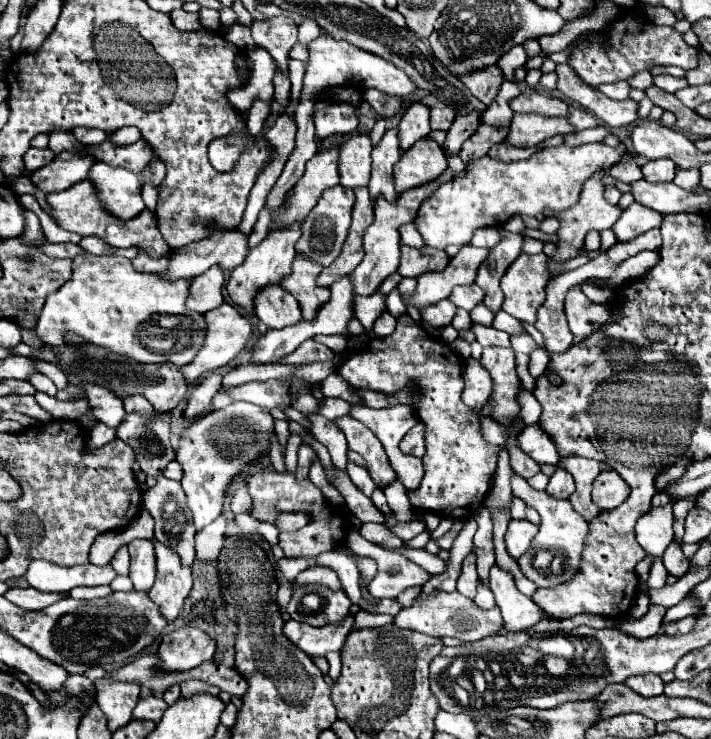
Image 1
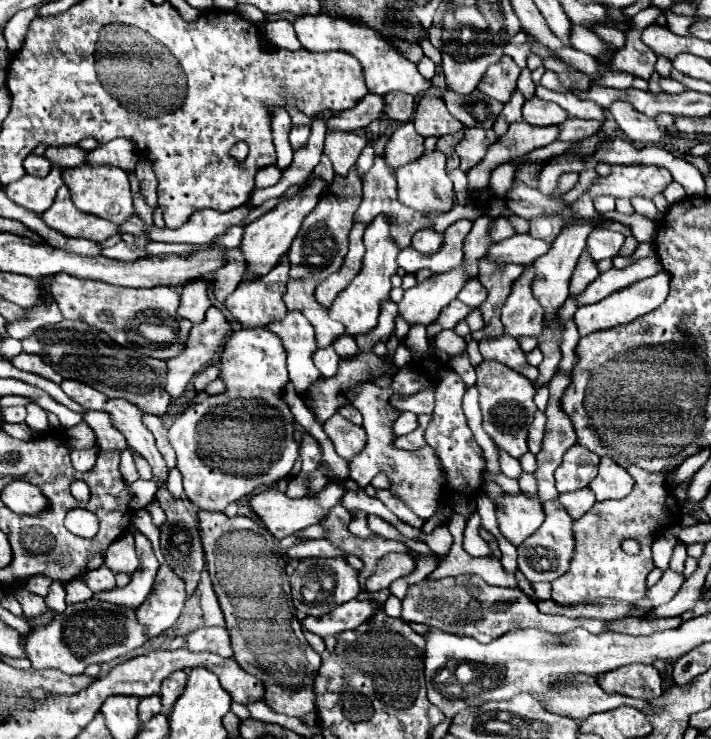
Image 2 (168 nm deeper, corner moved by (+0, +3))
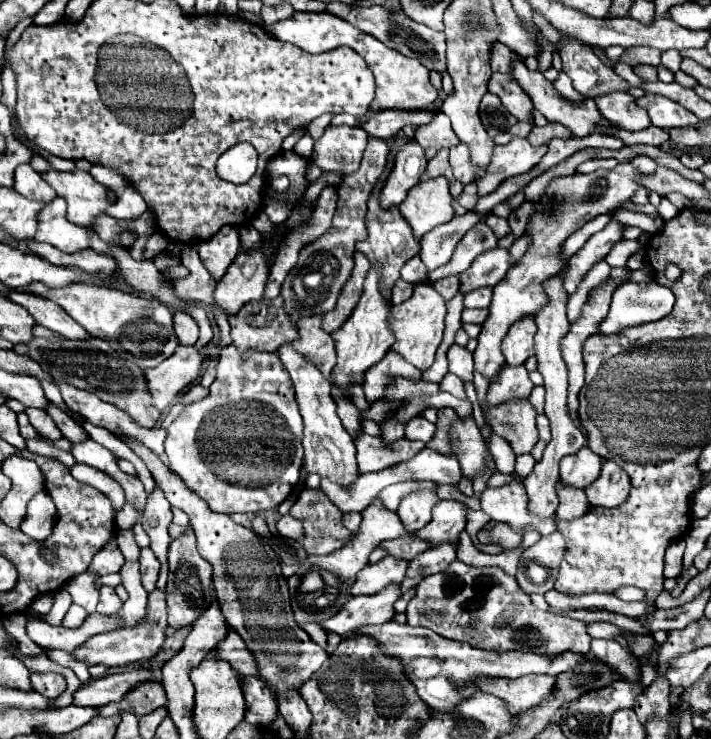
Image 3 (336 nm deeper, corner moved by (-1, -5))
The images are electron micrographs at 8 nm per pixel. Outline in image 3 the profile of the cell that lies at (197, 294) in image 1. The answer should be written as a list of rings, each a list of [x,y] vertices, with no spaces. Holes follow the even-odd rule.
[[[177,311],[173,323],[175,323],[175,335],[181,345],[193,345],[199,339],[199,325],[191,315]]]

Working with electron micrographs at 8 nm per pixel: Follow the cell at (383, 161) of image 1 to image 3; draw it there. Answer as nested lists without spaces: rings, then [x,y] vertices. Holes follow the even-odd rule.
[[[371,193],[369,201],[367,201],[367,217],[365,217],[365,225],[367,225],[367,239],[357,243],[357,251],[361,251],[363,255],[367,255],[367,259],[371,261],[371,265],[379,265],[383,269],[383,277],[381,277],[381,289],[383,293],[389,297],[391,295],[391,287],[393,283],[399,279],[399,269],[419,253],[419,241],[413,237],[411,225],[403,219],[403,215],[399,213],[397,207],[389,207],[383,209],[379,203],[379,197]]]

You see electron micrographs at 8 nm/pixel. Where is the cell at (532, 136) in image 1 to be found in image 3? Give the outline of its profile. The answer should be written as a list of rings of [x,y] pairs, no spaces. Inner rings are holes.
[[[513,137],[507,145],[497,145],[491,163],[485,169],[485,175],[475,179],[477,195],[479,197],[487,195],[495,191],[505,179],[529,171],[541,161],[545,153],[547,153],[547,145],[533,147],[523,137]]]

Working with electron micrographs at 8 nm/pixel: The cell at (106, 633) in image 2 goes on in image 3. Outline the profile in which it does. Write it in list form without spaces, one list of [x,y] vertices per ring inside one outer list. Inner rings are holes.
[[[31,673],[31,685],[47,697],[57,697],[65,691],[67,681],[61,673]]]

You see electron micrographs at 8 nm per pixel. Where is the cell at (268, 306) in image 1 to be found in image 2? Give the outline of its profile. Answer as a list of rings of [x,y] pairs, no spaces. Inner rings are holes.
[[[288,311],[286,319],[280,323],[268,325],[272,333],[282,339],[282,345],[288,353],[288,373],[294,391],[300,397],[310,393],[310,387],[322,379],[322,373],[316,369],[312,355],[316,353],[314,329],[298,311]]]

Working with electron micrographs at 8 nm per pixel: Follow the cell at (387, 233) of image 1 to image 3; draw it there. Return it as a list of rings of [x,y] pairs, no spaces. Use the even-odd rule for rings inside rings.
[[[371,267],[367,277],[365,277],[365,287],[363,287],[363,295],[359,299],[359,303],[355,305],[353,313],[349,315],[349,319],[331,333],[331,337],[335,339],[335,347],[337,347],[337,365],[333,369],[331,381],[337,383],[343,393],[349,397],[347,387],[353,381],[363,381],[363,373],[375,365],[391,347],[391,343],[395,341],[393,331],[389,327],[389,315],[391,315],[391,301],[381,293],[379,289],[379,281],[381,281],[381,269],[379,267]]]

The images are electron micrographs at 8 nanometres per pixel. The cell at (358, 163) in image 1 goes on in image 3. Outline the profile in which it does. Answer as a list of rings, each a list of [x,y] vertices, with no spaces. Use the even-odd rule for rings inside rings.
[[[329,125],[323,137],[315,143],[311,157],[323,171],[351,175],[359,169],[367,141],[369,135],[361,127]]]

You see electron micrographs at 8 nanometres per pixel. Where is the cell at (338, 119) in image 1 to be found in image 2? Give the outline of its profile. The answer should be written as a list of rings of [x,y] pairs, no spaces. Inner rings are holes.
[[[368,93],[356,107],[346,109],[342,113],[336,113],[328,119],[328,131],[342,129],[342,131],[354,131],[368,127],[370,121],[384,117],[384,97],[376,93]]]

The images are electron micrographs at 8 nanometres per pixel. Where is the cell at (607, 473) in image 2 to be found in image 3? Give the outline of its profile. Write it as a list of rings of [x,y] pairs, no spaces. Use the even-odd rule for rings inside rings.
[[[605,461],[599,479],[585,489],[591,505],[595,507],[617,507],[629,497],[629,491],[629,475],[613,461]]]

